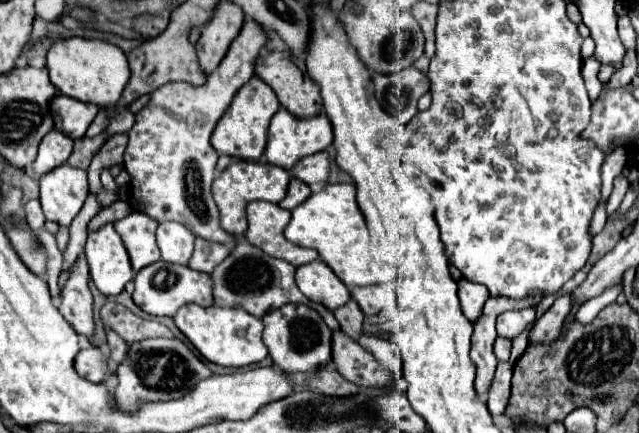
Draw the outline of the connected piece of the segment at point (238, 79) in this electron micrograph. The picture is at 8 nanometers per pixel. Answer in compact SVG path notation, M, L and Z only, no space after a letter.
M247 18L239 36L231 42L225 58L203 86L177 82L165 84L155 90L149 102L137 112L135 124L127 132L129 144L123 166L131 174L133 200L141 204L143 212L157 222L175 220L189 228L195 236L229 246L235 242L235 238L223 232L219 226L219 210L209 192L211 182L215 180L213 172L219 158L209 138L237 90L253 76L255 60L265 44L267 38L263 28Z

